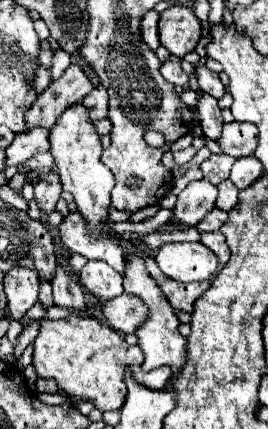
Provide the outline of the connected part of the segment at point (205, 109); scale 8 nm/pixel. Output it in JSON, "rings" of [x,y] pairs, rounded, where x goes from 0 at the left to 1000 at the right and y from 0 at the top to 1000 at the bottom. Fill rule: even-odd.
{"rings":[[[750,210],[735,214],[735,266],[743,266],[743,289],[765,308],[772,322],[787,326],[810,326],[810,317],[825,312],[825,289],[832,289],[832,275],[825,275],[825,252],[810,242],[810,228],[780,224],[780,219],[757,219]]]}

